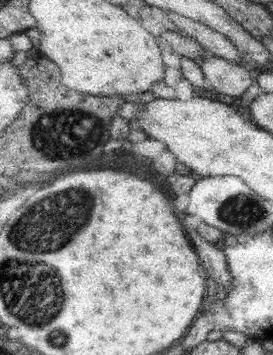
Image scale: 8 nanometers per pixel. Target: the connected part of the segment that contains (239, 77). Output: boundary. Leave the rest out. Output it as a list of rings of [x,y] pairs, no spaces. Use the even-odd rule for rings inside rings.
[[[210,55],[201,67],[211,87],[219,94],[242,99],[243,93],[253,85],[251,73],[239,64]]]

